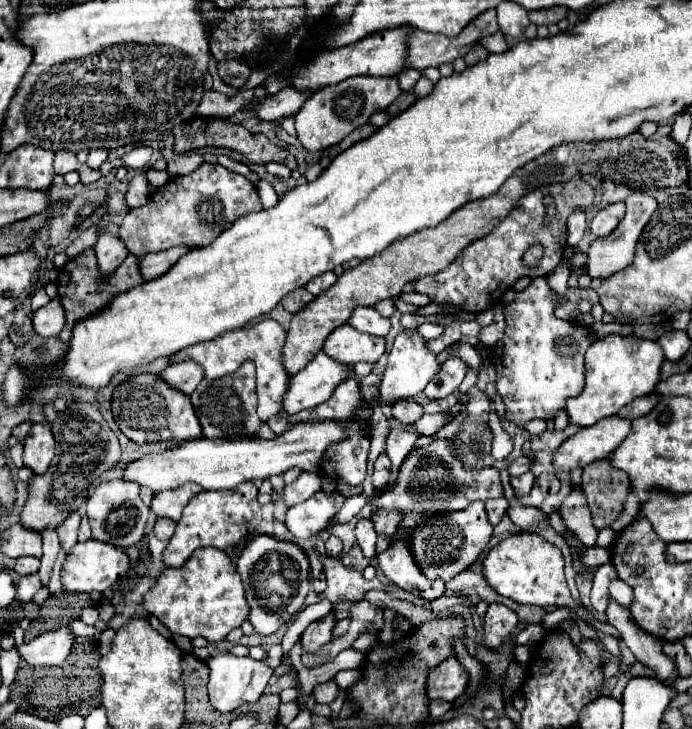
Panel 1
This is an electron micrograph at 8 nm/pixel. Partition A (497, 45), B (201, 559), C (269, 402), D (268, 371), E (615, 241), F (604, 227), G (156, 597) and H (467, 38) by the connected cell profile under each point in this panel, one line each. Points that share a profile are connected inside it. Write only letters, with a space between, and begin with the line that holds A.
A
B G
C D
E
F
H

